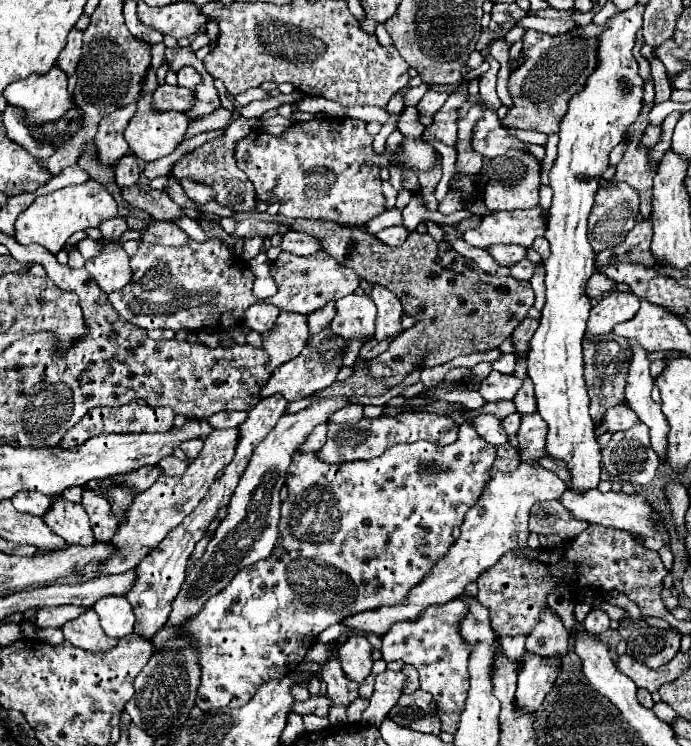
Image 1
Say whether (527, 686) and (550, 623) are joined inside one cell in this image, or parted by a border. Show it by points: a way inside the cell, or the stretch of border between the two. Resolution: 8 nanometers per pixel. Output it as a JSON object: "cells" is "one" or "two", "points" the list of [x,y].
{"cells":"two","points":[[525,649],[528,649],[530,652],[533,652],[534,654],[538,654],[538,656],[560,657],[563,661]]}

